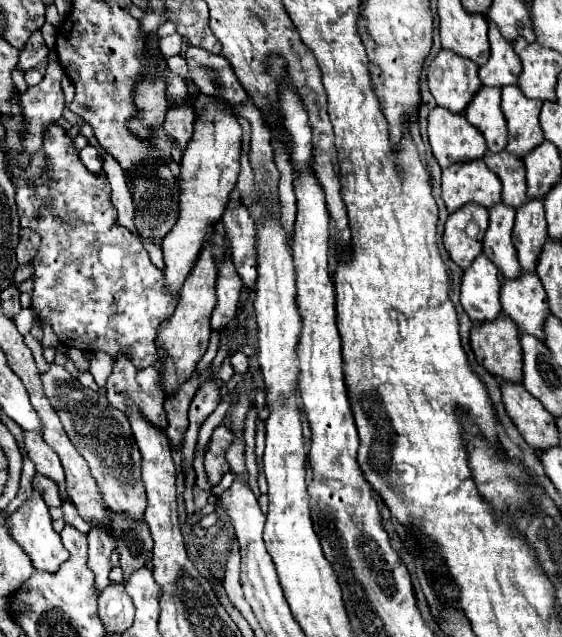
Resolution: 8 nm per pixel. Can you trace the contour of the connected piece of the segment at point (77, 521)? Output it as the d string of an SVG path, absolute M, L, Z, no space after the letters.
M60 496L62 499L62 511L64 511L64 521L68 523L68 525L72 525L72 527L76 527L78 531L82 531L82 533L88 533L90 531L90 525L88 523L84 523L84 519L78 515L76 512L77 509L68 501L64 501L64 497Z

